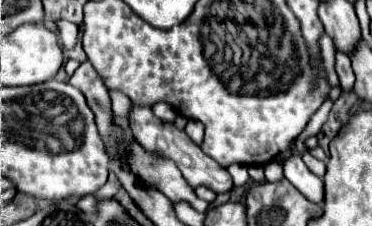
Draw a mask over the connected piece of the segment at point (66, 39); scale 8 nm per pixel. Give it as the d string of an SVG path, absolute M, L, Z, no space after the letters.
M59 19L57 21L57 29L59 29L59 37L61 37L61 43L65 47L73 47L75 45L75 39L77 39L77 25L65 21L65 19Z

